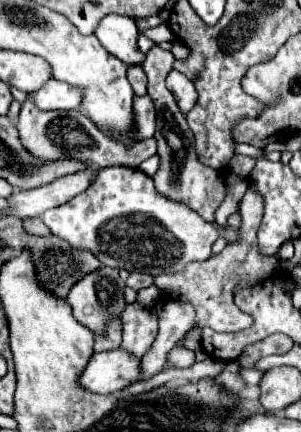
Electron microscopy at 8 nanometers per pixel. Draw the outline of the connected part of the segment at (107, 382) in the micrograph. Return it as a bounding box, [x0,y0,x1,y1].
[79,349,141,393]

